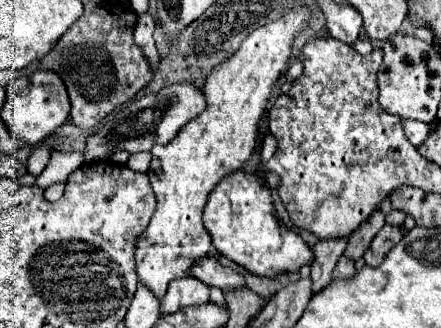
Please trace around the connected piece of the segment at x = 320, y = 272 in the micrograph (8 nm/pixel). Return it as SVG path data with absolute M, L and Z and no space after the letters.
M325 240L313 248L313 252L315 252L315 260L311 264L313 294L327 288L327 284L331 282L331 272L345 250L345 244L347 244L347 240Z

